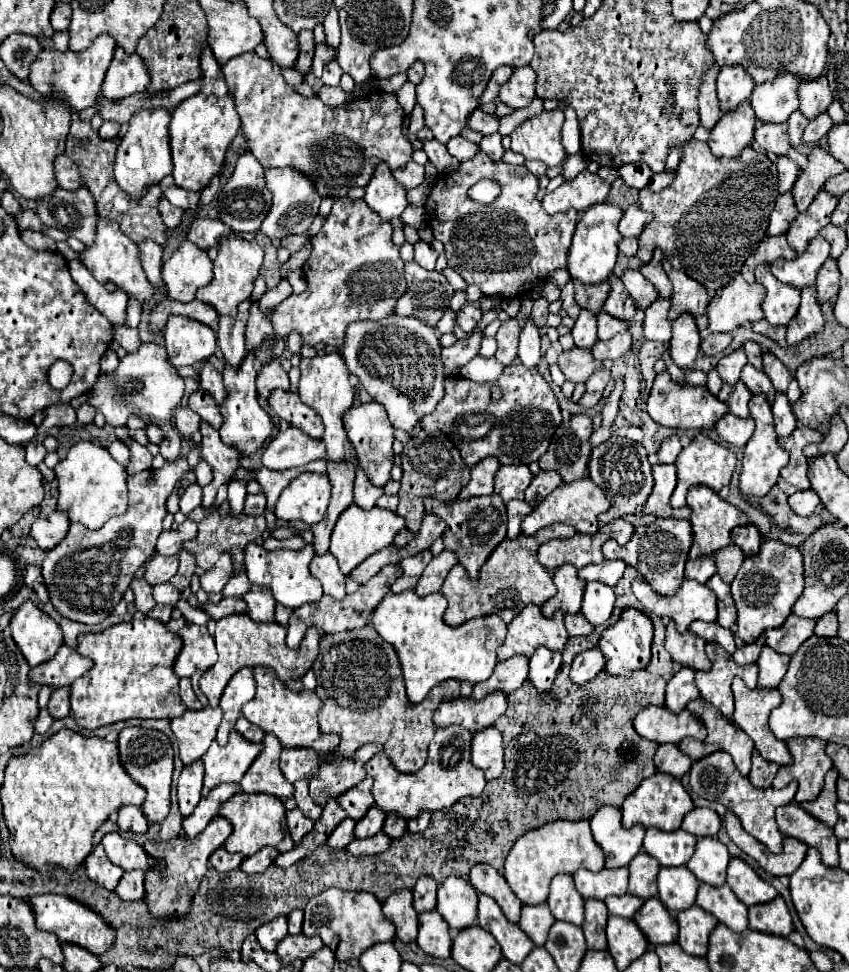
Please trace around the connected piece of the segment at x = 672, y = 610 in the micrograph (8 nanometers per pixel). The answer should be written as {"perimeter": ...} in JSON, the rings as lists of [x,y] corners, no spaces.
{"perimeter":[[[633,580],[633,594],[647,612],[659,618],[671,618],[679,632],[687,632],[693,620],[717,620],[717,604],[713,592],[695,580],[685,580],[673,596],[659,596],[645,580]]]}

